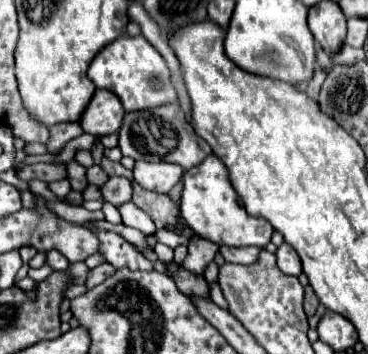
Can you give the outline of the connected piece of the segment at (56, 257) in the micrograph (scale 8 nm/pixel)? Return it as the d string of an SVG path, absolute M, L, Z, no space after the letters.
M51 250L47 254L47 264L53 268L53 270L67 270L69 268L69 260L59 252L59 250Z

